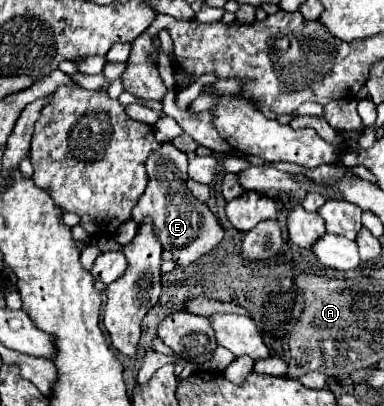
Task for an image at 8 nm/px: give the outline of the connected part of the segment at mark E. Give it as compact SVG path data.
M161 144L149 158L149 186L133 208L133 220L143 222L145 216L151 216L155 238L161 242L163 250L173 254L173 262L179 266L191 266L205 254L209 254L221 240L223 228L217 222L215 214L207 208L207 204L195 200L185 182L187 182L187 156L179 152L173 144Z

